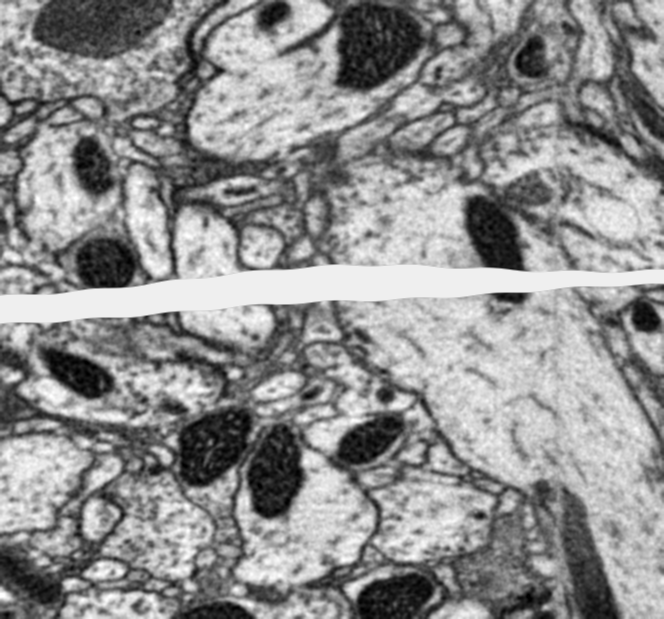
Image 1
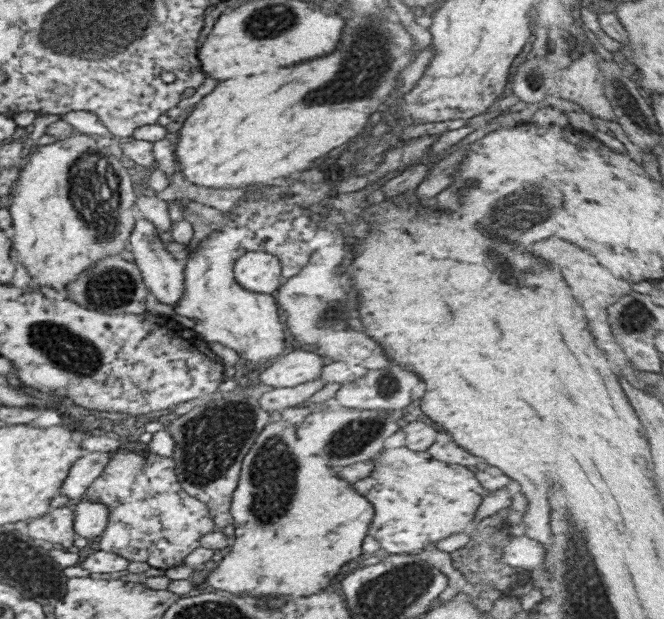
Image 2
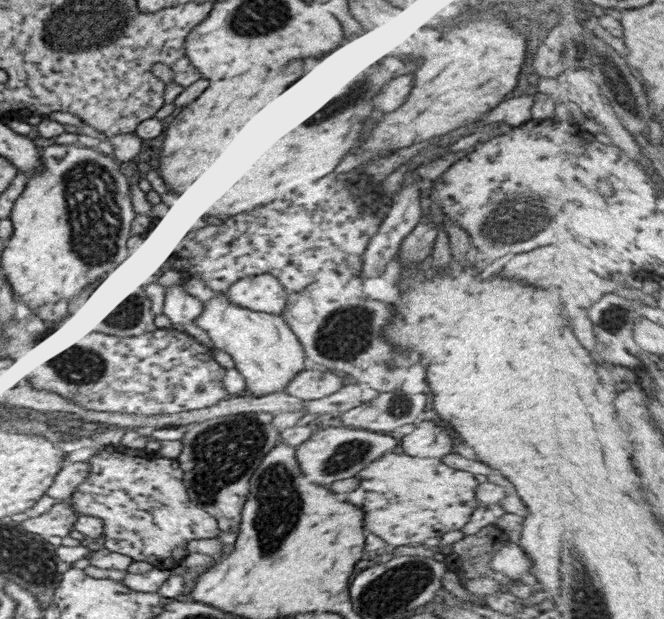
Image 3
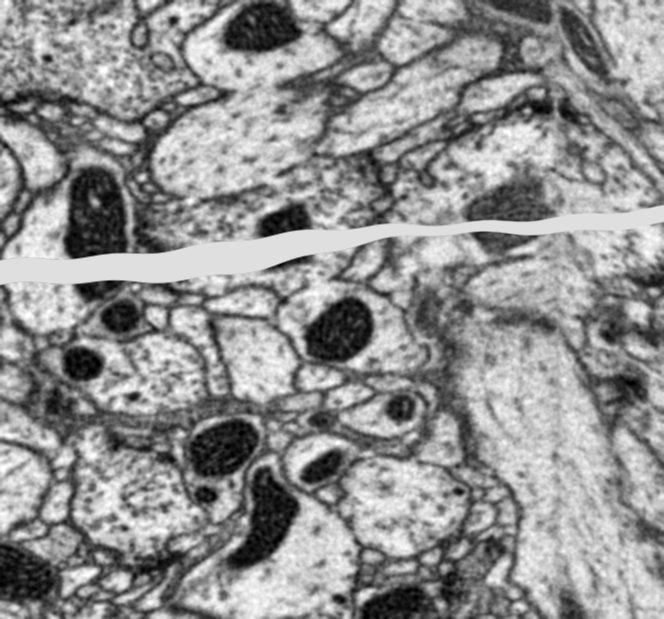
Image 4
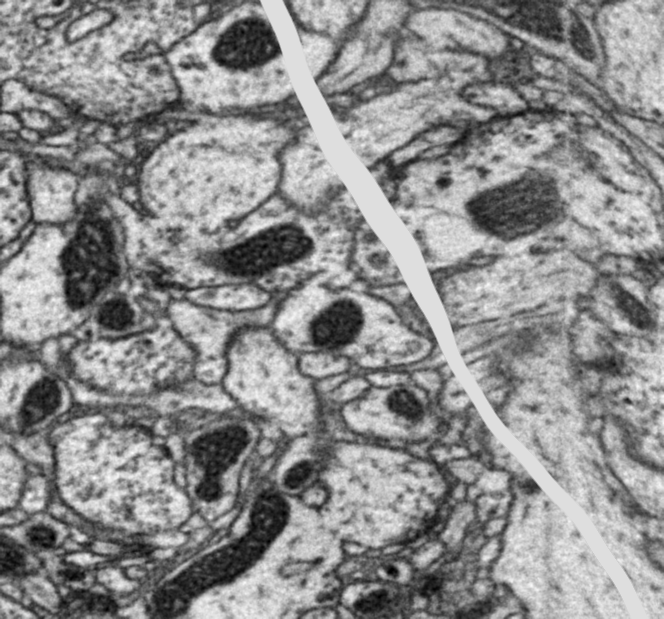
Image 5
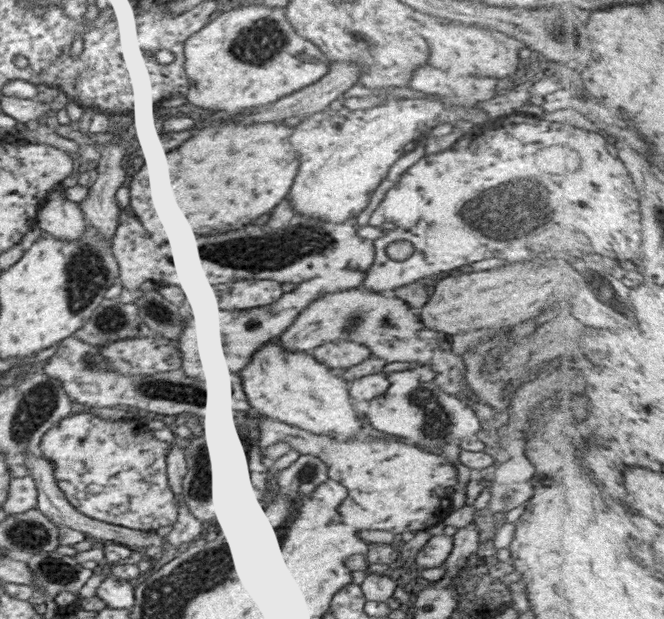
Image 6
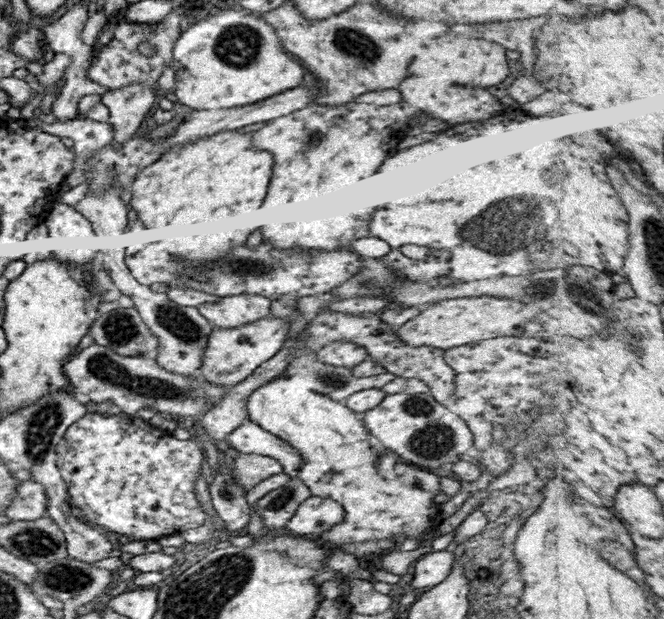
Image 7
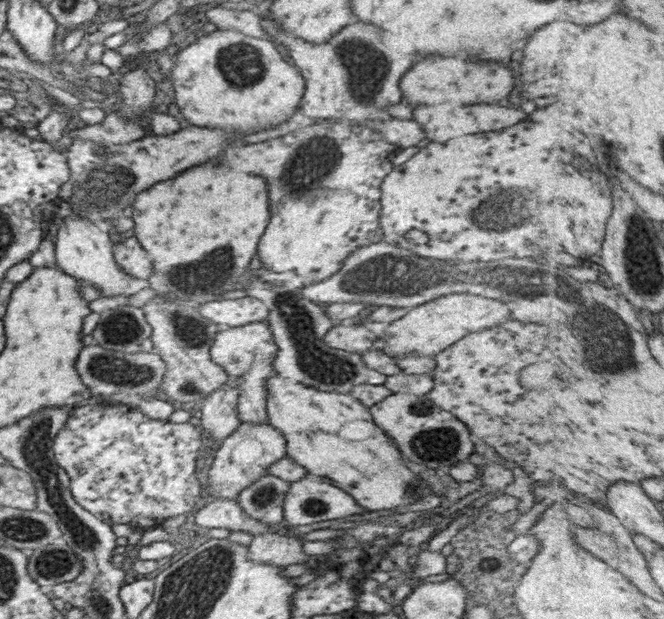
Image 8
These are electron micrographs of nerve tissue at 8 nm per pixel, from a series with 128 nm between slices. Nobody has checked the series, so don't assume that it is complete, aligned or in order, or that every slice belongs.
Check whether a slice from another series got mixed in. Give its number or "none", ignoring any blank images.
none

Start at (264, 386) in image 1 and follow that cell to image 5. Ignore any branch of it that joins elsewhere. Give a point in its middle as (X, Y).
(315, 365)

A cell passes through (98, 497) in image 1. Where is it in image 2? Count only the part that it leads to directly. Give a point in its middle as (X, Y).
(90, 518)

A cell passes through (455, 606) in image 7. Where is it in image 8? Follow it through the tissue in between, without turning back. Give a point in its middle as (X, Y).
(431, 613)

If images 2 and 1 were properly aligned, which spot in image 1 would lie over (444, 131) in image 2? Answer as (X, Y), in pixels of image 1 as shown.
(444, 121)

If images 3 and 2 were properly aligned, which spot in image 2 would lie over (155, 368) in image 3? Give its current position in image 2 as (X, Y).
(149, 356)

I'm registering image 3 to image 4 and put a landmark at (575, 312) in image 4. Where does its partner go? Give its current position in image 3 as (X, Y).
(569, 303)

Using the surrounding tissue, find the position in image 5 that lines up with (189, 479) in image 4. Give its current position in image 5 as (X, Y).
(183, 475)

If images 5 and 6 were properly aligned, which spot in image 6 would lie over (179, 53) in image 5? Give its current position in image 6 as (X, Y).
(197, 45)

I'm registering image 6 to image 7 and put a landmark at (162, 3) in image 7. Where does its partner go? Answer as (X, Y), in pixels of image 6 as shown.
(174, 9)

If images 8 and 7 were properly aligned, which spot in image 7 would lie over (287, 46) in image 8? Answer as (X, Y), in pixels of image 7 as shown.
(282, 39)

